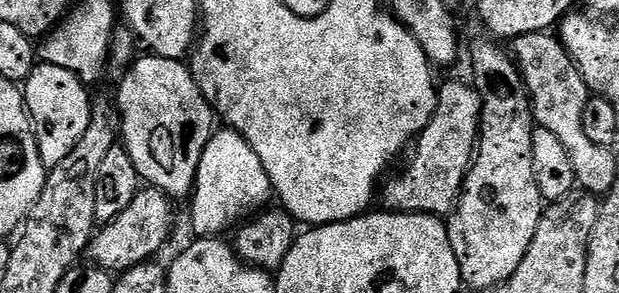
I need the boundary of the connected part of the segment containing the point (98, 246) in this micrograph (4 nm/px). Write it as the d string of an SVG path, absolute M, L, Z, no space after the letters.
M141 188L134 195L134 203L130 203L118 219L101 224L93 233L86 250L87 260L113 275L127 273L129 269L151 262L155 258L152 256L167 243L172 233L172 204L173 198L167 197L162 190Z

